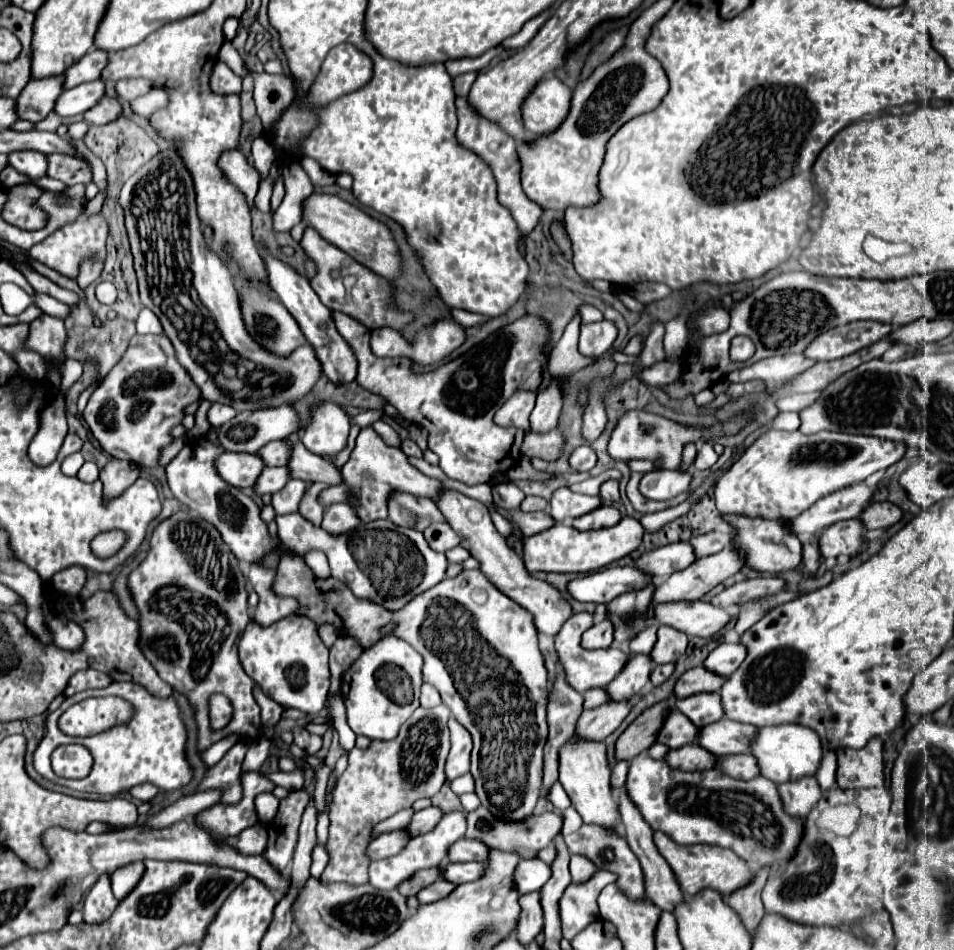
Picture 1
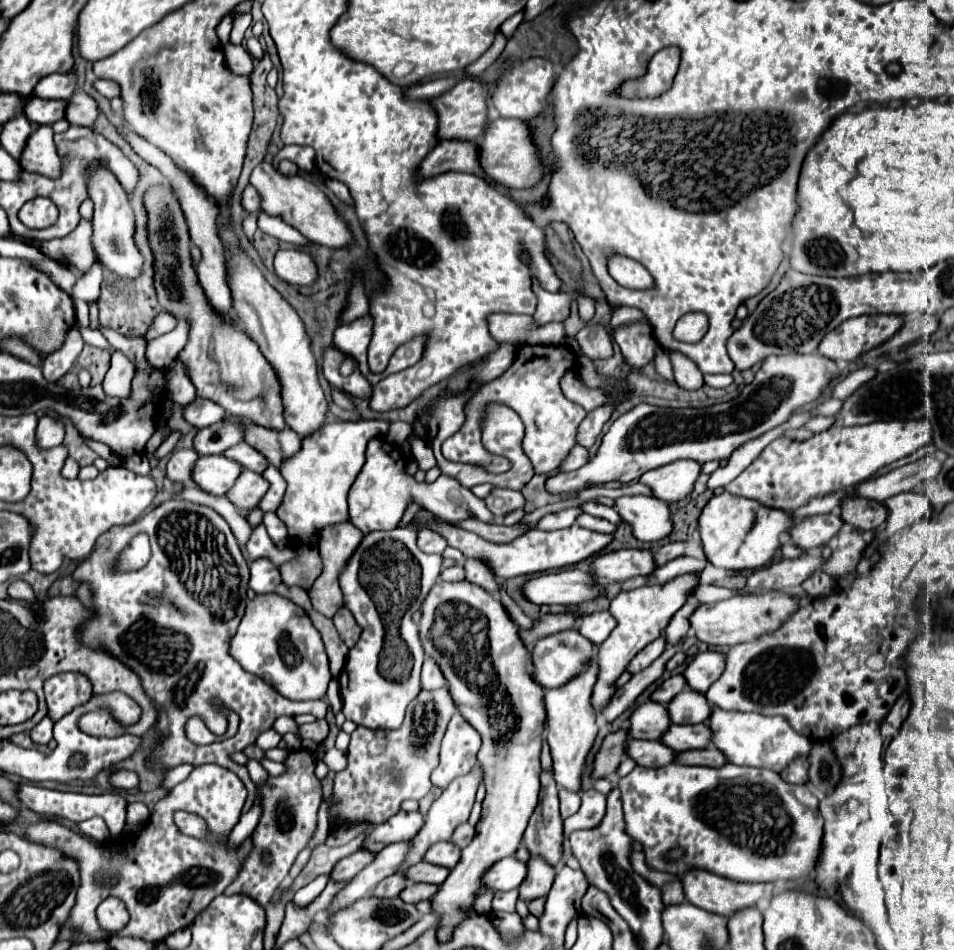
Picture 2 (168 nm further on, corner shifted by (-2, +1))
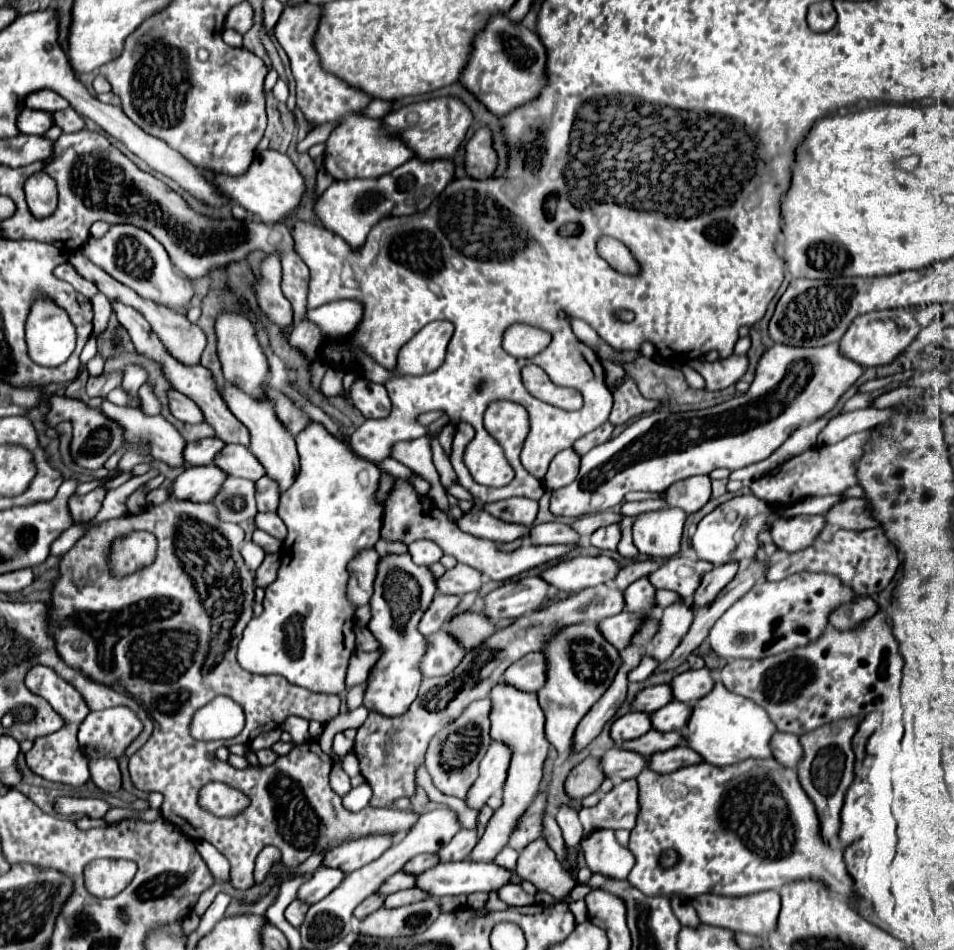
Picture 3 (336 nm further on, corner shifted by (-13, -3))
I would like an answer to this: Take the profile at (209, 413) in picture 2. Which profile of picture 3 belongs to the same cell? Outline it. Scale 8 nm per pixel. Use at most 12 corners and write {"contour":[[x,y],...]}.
{"contour":[[172,390],[170,410],[186,424],[202,424],[204,414],[188,396]]}

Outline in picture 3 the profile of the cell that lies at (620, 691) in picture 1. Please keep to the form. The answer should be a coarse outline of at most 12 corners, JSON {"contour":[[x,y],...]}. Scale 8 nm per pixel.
{"contour":[[690,602],[664,608],[650,656],[664,662],[694,618]]}

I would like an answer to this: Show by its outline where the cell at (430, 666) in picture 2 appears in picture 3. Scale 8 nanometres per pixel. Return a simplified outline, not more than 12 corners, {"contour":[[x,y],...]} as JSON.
{"contour":[[444,630],[428,636],[424,678],[454,672],[464,650]]}

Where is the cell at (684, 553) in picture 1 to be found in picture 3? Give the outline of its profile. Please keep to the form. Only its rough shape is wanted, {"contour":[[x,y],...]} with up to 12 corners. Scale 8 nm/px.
{"contour":[[578,556],[540,574],[558,590],[612,582],[622,568],[610,556]]}

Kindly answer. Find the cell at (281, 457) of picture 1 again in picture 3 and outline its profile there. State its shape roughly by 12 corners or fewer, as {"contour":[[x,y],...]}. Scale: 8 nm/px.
{"contour":[[228,444],[214,464],[254,482],[266,474],[252,450]]}

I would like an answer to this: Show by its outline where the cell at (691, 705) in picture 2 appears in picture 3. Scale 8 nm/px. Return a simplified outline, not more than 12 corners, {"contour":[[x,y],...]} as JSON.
{"contour":[[674,700],[652,714],[654,730],[686,730],[692,706]]}

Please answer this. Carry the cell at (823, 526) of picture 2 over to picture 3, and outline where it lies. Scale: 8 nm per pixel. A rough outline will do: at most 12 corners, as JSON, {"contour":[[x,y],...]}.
{"contour":[[824,516],[780,518],[770,526],[784,552],[810,546],[824,530]]}

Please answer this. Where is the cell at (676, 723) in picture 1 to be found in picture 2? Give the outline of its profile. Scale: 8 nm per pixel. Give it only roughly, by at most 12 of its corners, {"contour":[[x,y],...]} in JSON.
{"contour":[[647,702],[631,712],[629,736],[659,740],[667,708]]}

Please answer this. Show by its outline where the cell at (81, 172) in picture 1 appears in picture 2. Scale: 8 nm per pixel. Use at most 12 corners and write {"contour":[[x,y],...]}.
{"contour":[[51,126],[27,138],[17,162],[49,178],[61,174]]}

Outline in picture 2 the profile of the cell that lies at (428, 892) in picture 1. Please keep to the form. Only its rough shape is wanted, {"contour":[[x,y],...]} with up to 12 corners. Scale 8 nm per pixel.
{"contour":[[409,884],[399,898],[417,904],[437,892],[435,884]]}

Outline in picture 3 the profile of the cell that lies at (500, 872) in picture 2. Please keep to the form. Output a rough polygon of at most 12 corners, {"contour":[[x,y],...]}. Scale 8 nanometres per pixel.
{"contour":[[442,862],[418,876],[430,896],[498,892],[512,872],[494,862]]}

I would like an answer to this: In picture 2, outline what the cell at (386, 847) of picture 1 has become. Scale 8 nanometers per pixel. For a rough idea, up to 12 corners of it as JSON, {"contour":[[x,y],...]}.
{"contour":[[357,850],[333,866],[331,880],[353,878],[375,858]]}

